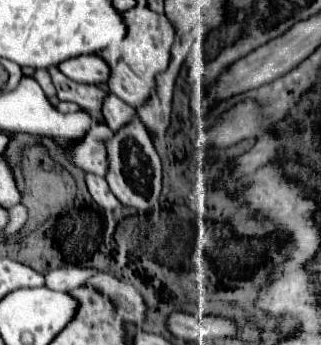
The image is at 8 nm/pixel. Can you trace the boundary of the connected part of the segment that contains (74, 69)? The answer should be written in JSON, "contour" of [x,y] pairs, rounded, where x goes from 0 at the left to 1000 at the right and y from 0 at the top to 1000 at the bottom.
{"contour":[[[237,165],[237,177],[206,177],[187,206],[237,241],[318,246],[343,229],[336,183],[318,165]]]}

